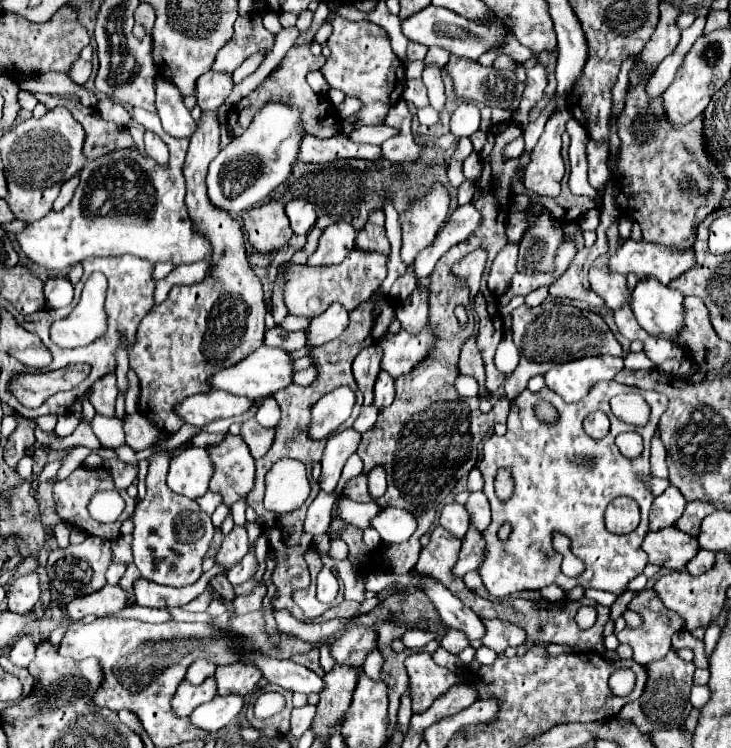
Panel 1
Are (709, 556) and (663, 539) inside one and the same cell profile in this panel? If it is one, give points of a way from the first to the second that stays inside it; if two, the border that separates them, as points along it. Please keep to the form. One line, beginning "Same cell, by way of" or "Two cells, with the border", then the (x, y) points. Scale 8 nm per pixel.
Two cells, with the border (684, 570), (685, 565), (687, 565), (687, 563), (697, 554), (697, 551), (700, 549)

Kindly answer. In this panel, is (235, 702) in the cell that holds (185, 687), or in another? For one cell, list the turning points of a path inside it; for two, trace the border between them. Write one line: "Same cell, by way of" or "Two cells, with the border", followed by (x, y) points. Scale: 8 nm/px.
Two cells, with the border (189, 718), (189, 715), (191, 715), (191, 713), (198, 706), (201, 706), (203, 703), (208, 703), (211, 699), (213, 699), (213, 697), (216, 696)

